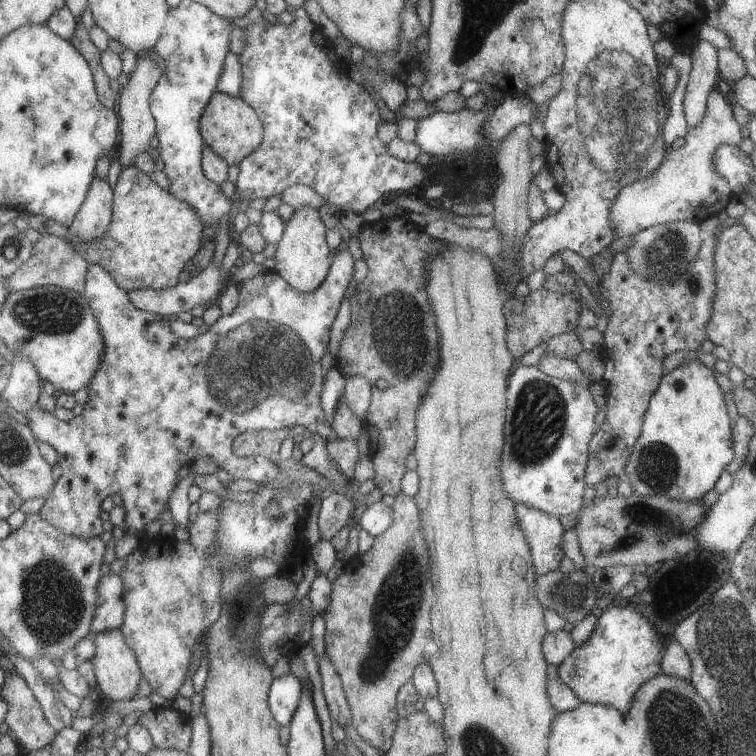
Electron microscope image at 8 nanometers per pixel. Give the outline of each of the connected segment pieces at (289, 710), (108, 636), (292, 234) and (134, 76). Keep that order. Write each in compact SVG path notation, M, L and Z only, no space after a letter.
M292 673L274 678L268 690L268 706L279 726L288 726L301 696L301 681Z
M119 629L97 632L88 637L94 646L94 654L90 661L94 666L95 681L97 682L96 692L99 696L107 697L112 701L138 698L136 692L142 674L133 650L125 644Z
M302 206L295 209L292 217L284 222L285 226L277 247L273 261L275 271L293 290L297 292L313 292L321 281L327 276L333 251L327 246L325 227L319 219L317 209L310 206Z
M146 51L145 53L137 54L133 72L129 72L125 88L119 89L117 93L119 96L117 106L119 107L115 113L119 120L119 134L121 138L117 146L117 156L121 169L131 165L131 160L139 152L145 153L150 147L149 140L151 140L151 136L155 135L155 121L150 113L149 99L151 91L159 78L161 78L163 70L159 69L157 63L150 57L145 57L147 53Z

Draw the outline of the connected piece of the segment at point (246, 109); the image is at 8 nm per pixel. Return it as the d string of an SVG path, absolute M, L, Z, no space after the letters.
M217 91L211 94L209 102L205 104L198 127L204 144L207 144L228 165L238 165L241 160L249 156L249 153L261 144L263 136L261 121L241 97L227 96Z

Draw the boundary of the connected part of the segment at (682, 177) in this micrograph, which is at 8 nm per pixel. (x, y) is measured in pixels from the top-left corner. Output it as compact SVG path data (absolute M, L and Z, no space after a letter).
M716 87L707 96L705 114L701 120L693 126L687 128L683 138L684 143L679 148L669 148L661 164L652 171L649 176L642 177L627 184L613 198L609 206L609 222L615 232L616 238L627 238L641 232L644 228L659 225L671 221L693 221L701 223L706 218L717 216L730 200L730 188L724 178L717 176L713 170L711 154L717 146L737 145L742 140L740 126L733 118L731 112L731 101L729 96L721 93Z

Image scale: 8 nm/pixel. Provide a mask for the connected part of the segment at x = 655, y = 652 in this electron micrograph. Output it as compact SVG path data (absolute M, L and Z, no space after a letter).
M627 601L597 612L597 624L591 636L583 644L575 645L557 666L558 679L571 688L581 703L610 706L625 715L637 688L661 672L664 646L659 634L633 609L633 601Z

